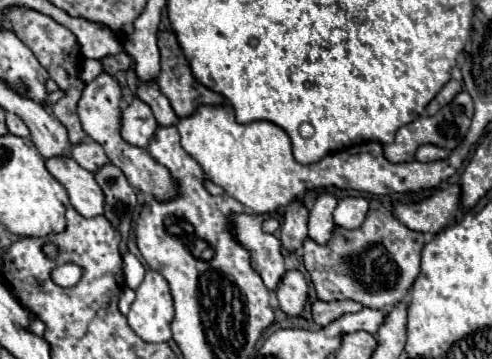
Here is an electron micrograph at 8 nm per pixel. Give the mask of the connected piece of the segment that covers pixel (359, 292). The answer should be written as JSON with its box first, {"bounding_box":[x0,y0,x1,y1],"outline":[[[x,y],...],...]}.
{"bounding_box":[304,201,424,311],"outline":[[[370,201],[370,211],[360,229],[348,231],[336,227],[326,245],[316,245],[312,239],[304,241],[304,265],[312,277],[318,299],[342,301],[352,299],[370,309],[390,311],[406,301],[414,279],[420,273],[420,251],[424,235],[402,225],[380,201]]]}

